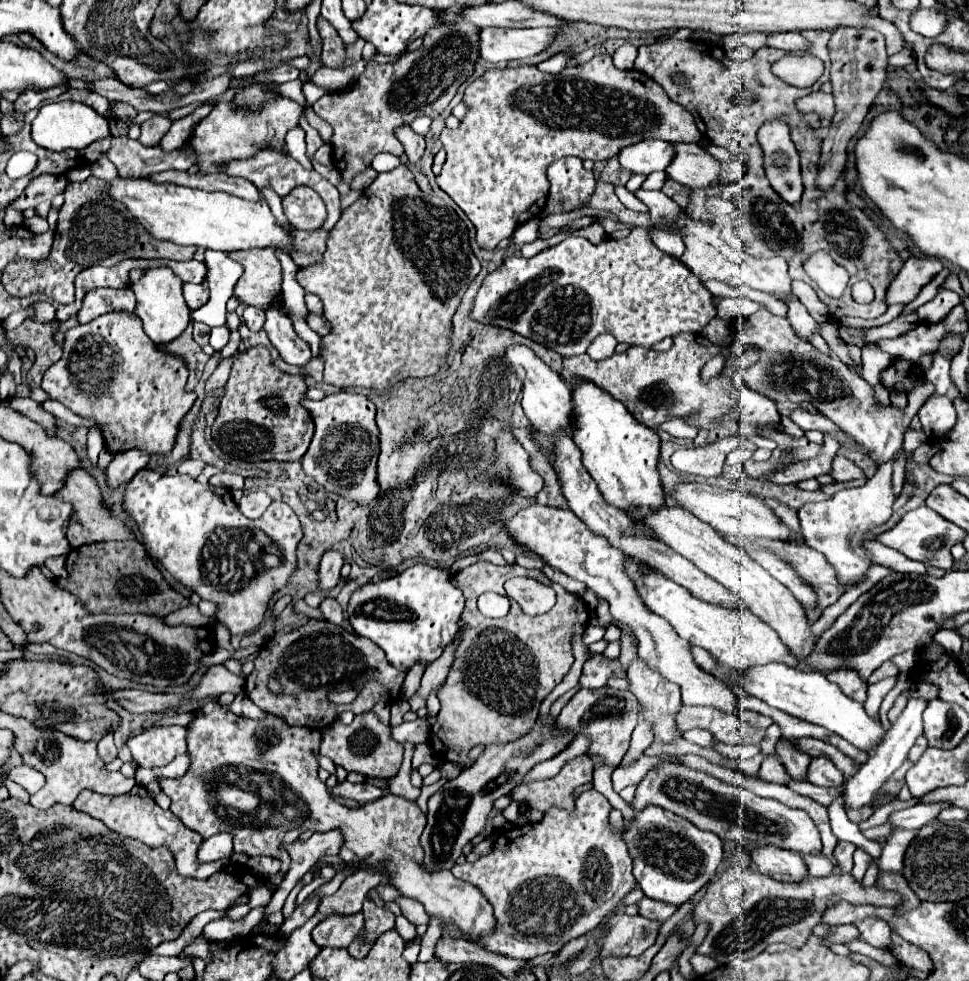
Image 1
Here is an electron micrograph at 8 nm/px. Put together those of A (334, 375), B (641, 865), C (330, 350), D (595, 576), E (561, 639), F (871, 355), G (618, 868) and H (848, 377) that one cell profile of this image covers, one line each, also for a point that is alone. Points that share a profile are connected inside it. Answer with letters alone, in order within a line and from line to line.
A C
B
D
E
F
G
H

